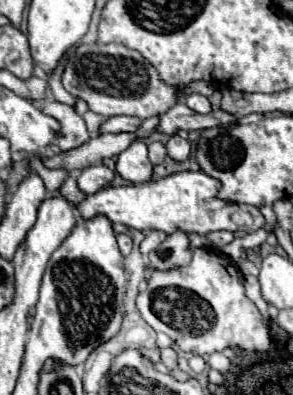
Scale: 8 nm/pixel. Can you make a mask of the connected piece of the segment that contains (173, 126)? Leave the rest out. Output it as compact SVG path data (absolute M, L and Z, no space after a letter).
M183 102L169 108L165 114L161 114L161 122L157 126L159 132L165 132L169 136L177 134L179 130L205 130L213 126L227 126L237 120L235 114L229 114L225 110L215 110L209 114L197 114L191 108L187 108Z

